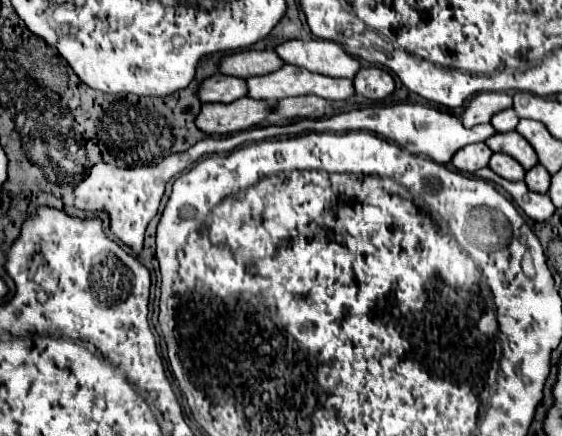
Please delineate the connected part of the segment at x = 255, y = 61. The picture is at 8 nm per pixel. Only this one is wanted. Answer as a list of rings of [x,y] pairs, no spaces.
[[[248,49],[248,51],[240,51],[240,53],[232,53],[228,55],[222,65],[220,71],[226,75],[236,75],[236,77],[254,77],[254,75],[266,75],[272,73],[276,69],[282,69],[286,63],[282,61],[282,57],[276,51],[256,51],[256,49]]]

